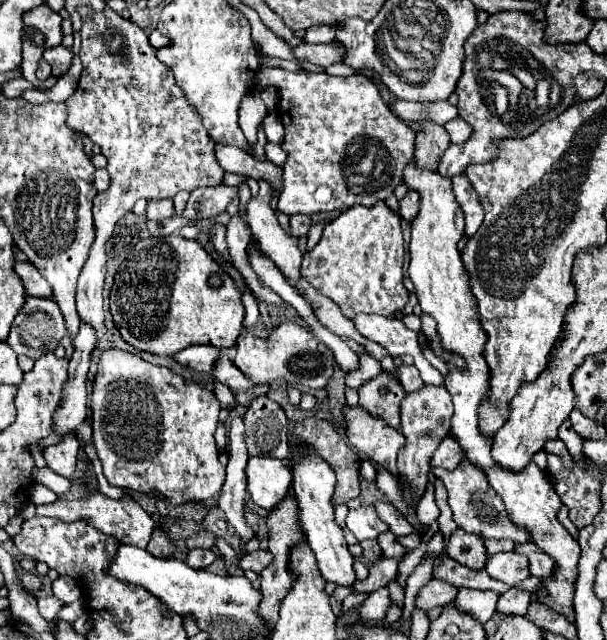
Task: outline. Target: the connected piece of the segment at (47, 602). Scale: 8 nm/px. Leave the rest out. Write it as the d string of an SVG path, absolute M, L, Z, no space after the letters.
M47 597L47 599L39 599L37 601L37 609L39 609L39 615L47 621L55 619L55 615L59 613L59 609L63 607L61 601L57 601L57 597Z

